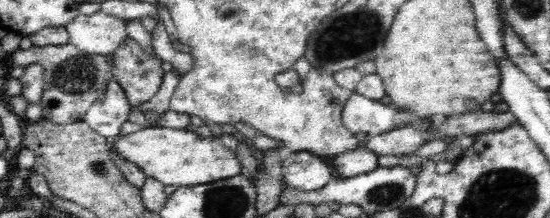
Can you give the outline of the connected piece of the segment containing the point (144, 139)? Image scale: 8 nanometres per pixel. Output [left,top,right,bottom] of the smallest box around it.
[110,127,241,186]

